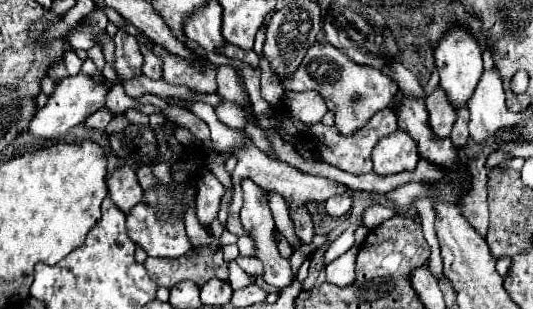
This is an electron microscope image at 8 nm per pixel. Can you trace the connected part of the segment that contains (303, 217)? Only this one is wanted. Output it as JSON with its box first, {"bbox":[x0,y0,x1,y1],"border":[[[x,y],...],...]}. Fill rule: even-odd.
{"bbox":[291,206,315,244],"border":[[[303,206],[303,208],[295,210],[295,212],[291,212],[291,220],[295,224],[295,232],[301,238],[301,242],[303,244],[311,244],[315,232],[313,232],[313,222],[311,222],[311,216],[309,216],[307,208]]]}

